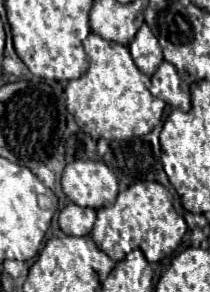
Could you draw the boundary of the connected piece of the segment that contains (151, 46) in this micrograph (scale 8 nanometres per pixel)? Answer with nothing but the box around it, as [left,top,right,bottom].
[128,24,164,76]

